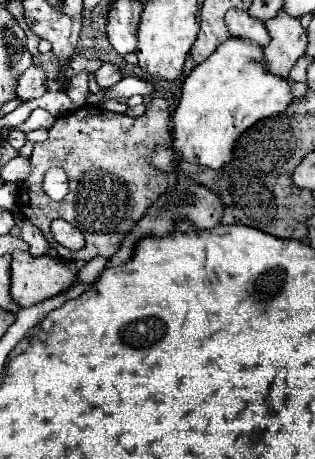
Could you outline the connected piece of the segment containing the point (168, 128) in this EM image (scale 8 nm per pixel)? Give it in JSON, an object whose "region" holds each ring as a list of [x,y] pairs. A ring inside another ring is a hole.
{"region":[[[166,99],[148,101],[146,113],[142,117],[118,115],[118,113],[96,109],[94,105],[70,111],[56,119],[56,123],[50,127],[50,135],[46,141],[34,145],[34,153],[30,157],[30,175],[20,183],[20,193],[18,193],[22,213],[26,215],[26,219],[32,225],[36,225],[46,235],[50,247],[58,249],[60,257],[66,257],[76,263],[88,263],[98,255],[104,255],[108,259],[116,253],[124,235],[134,227],[136,219],[140,219],[140,215],[144,215],[144,211],[148,209],[148,203],[152,203],[152,199],[156,199],[156,195],[160,195],[160,191],[166,191],[168,187],[176,185],[176,181],[178,181],[176,171],[160,171],[152,165],[154,149],[168,147],[170,143],[172,143],[172,113],[170,113],[170,103]],[[50,167],[62,167],[66,171],[68,183],[70,183],[68,195],[64,197],[64,201],[58,201],[58,203],[54,203],[42,189],[44,173]],[[52,217],[70,217],[70,223],[76,225],[86,237],[84,249],[70,251],[70,249],[60,247],[60,243],[56,243],[50,233]]]}

